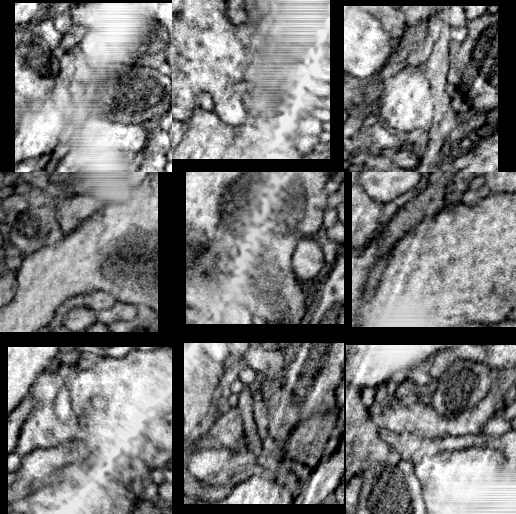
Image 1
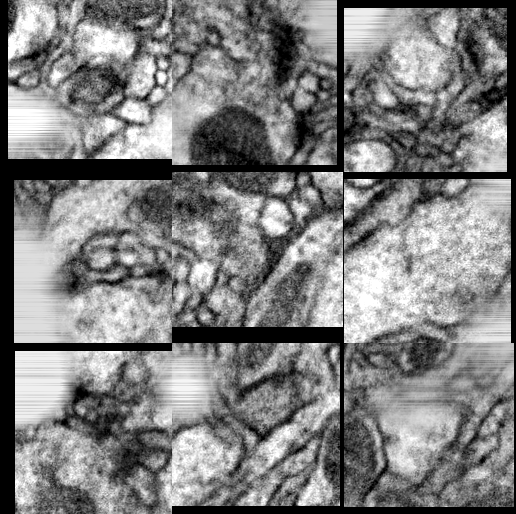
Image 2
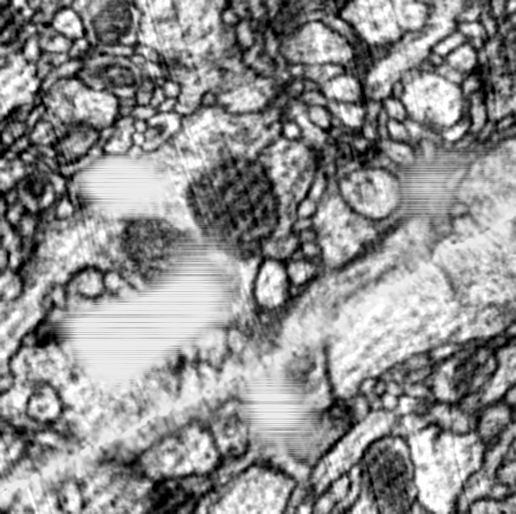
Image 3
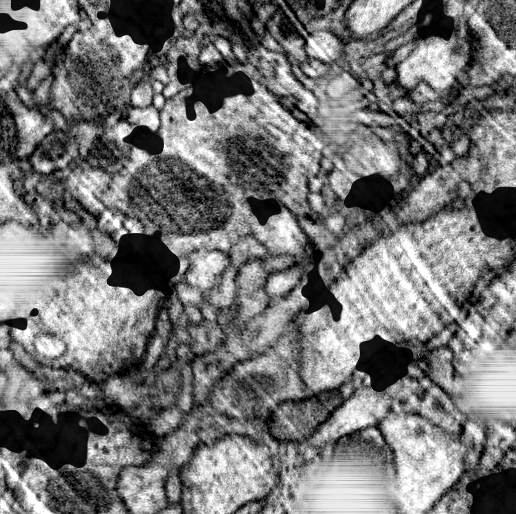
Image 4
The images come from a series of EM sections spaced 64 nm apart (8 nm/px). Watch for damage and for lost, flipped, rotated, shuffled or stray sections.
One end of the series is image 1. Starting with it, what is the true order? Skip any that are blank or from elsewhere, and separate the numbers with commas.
1, 2, 3, 4

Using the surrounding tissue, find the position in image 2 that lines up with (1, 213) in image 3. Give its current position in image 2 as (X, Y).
(19, 185)

